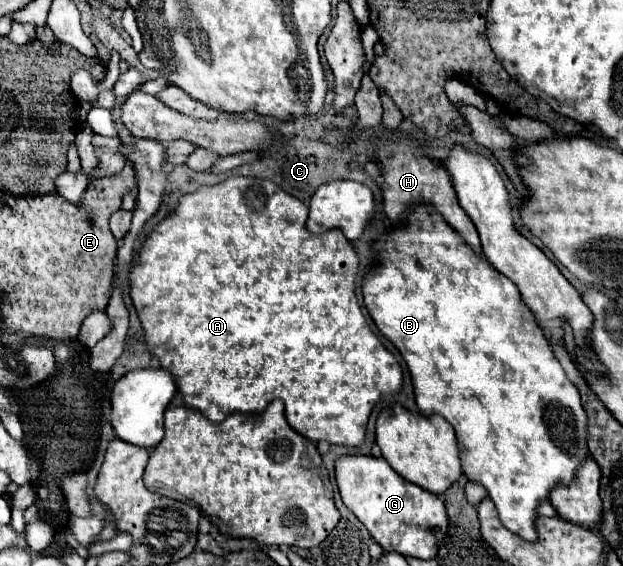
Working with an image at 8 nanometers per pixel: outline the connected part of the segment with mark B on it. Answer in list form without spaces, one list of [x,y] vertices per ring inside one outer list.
[[[415,205],[411,207],[411,211],[407,211],[405,219],[401,225],[393,227],[393,231],[381,235],[375,243],[373,243],[373,251],[377,253],[377,265],[373,269],[367,271],[367,275],[363,277],[363,299],[365,299],[365,307],[371,315],[371,319],[375,321],[377,329],[381,331],[381,335],[385,335],[403,355],[411,377],[413,377],[413,387],[415,387],[415,399],[417,399],[417,407],[419,411],[423,411],[425,415],[431,413],[439,413],[443,415],[455,429],[455,437],[457,437],[457,445],[461,451],[461,465],[463,465],[463,473],[467,475],[469,481],[475,481],[479,485],[483,485],[489,491],[489,497],[493,499],[499,517],[503,521],[503,525],[513,531],[515,535],[520,536],[529,542],[537,540],[537,532],[535,530],[535,517],[537,517],[537,505],[549,497],[551,489],[557,483],[571,483],[575,477],[575,469],[581,465],[581,461],[589,455],[587,451],[587,415],[581,407],[581,399],[577,393],[577,387],[567,379],[565,371],[561,369],[561,363],[555,359],[551,347],[547,345],[543,333],[539,327],[535,327],[535,321],[531,317],[531,313],[523,307],[521,303],[521,295],[519,289],[513,285],[513,281],[509,281],[505,275],[501,275],[497,269],[491,267],[491,263],[483,257],[483,255],[475,255],[475,251],[471,251],[471,247],[467,247],[467,243],[463,243],[463,237],[459,233],[455,233],[451,227],[447,227],[445,219],[441,219],[441,215],[437,211],[433,211],[429,205]]]

